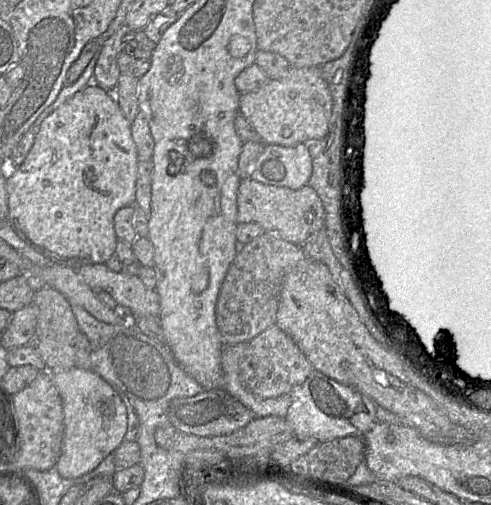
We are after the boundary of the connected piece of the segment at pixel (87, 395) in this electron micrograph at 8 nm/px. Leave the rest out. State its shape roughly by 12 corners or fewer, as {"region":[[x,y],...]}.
{"region":[[93,370],[50,372],[63,408],[56,468],[93,471],[124,441],[127,410]]}

